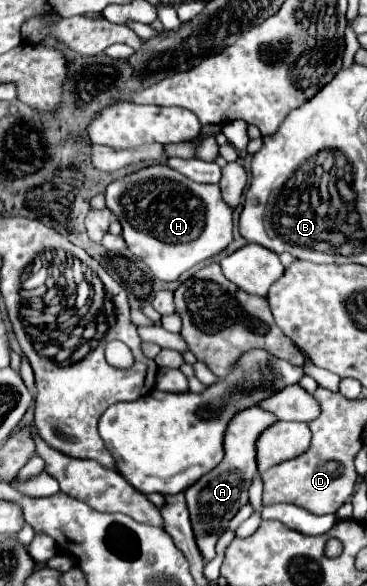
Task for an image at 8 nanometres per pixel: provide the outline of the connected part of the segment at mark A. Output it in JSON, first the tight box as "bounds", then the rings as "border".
{"bounds":[186,407,276,561],"border":[[[248,407],[248,409],[242,409],[242,413],[238,411],[230,419],[224,431],[224,459],[220,461],[220,465],[216,465],[216,469],[212,469],[204,477],[200,477],[200,481],[192,483],[186,489],[190,523],[194,529],[196,545],[204,561],[214,559],[216,555],[214,547],[216,547],[218,537],[228,529],[228,521],[238,513],[240,505],[248,501],[248,487],[250,487],[252,477],[256,475],[254,441],[260,435],[260,429],[266,429],[266,425],[272,425],[272,421],[276,421],[276,417],[272,417],[272,413],[264,413],[264,409]]]}

